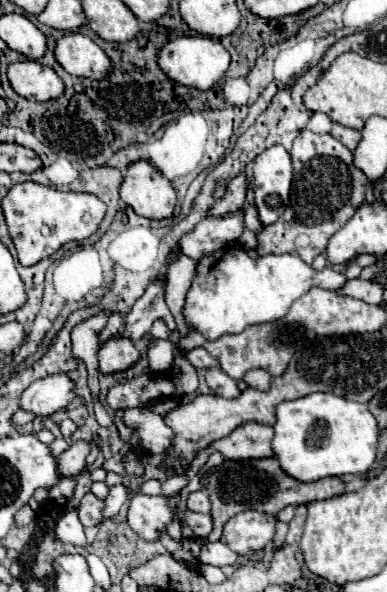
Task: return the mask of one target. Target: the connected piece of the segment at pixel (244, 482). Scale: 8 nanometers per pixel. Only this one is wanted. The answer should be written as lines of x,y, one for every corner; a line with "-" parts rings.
268,457
268,459
254,459
254,461
226,461
210,475
206,491
212,501
210,515
214,525
208,535
208,541
218,541
224,521
228,521
228,517
240,511
254,509
254,511
276,515
286,505
308,505
318,499
332,499
336,495
342,495
346,493
346,487
340,477
326,477
324,481
314,481
314,483
296,481
294,477
286,475
280,469
280,463
276,457

